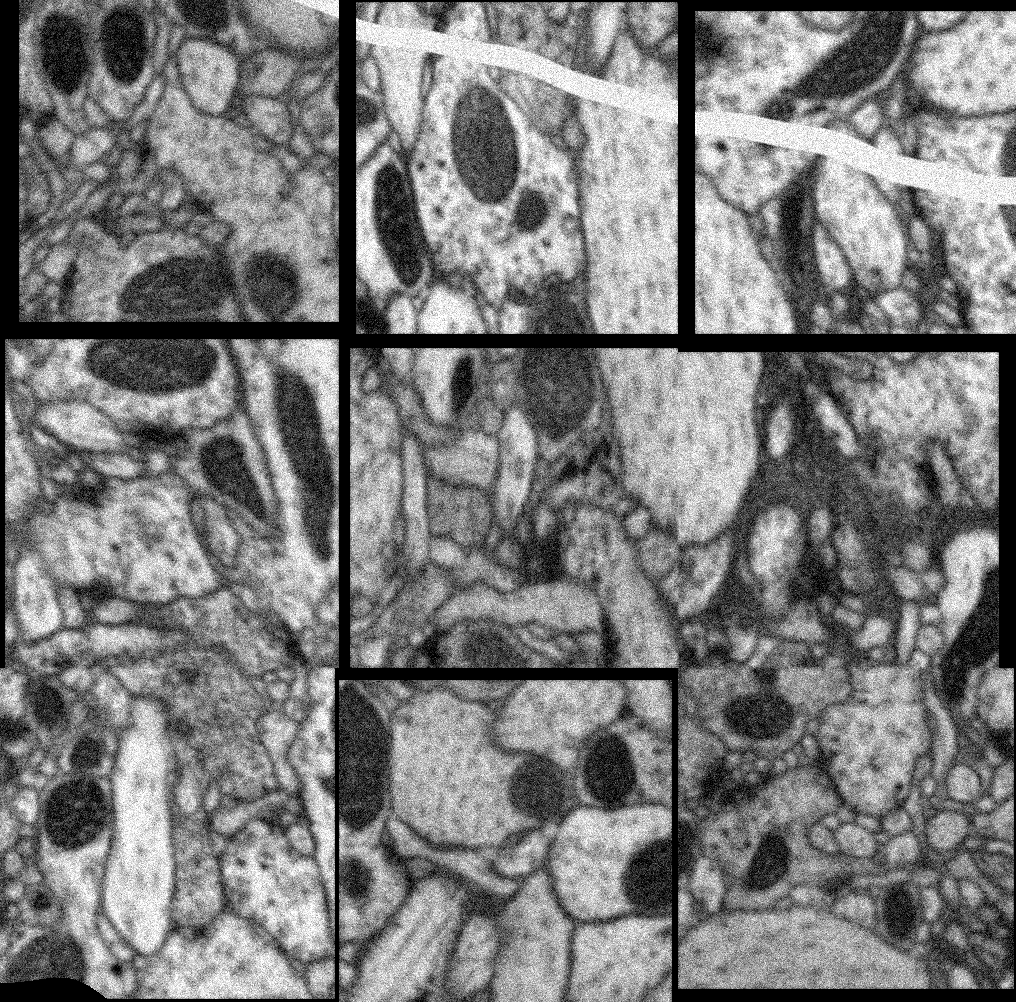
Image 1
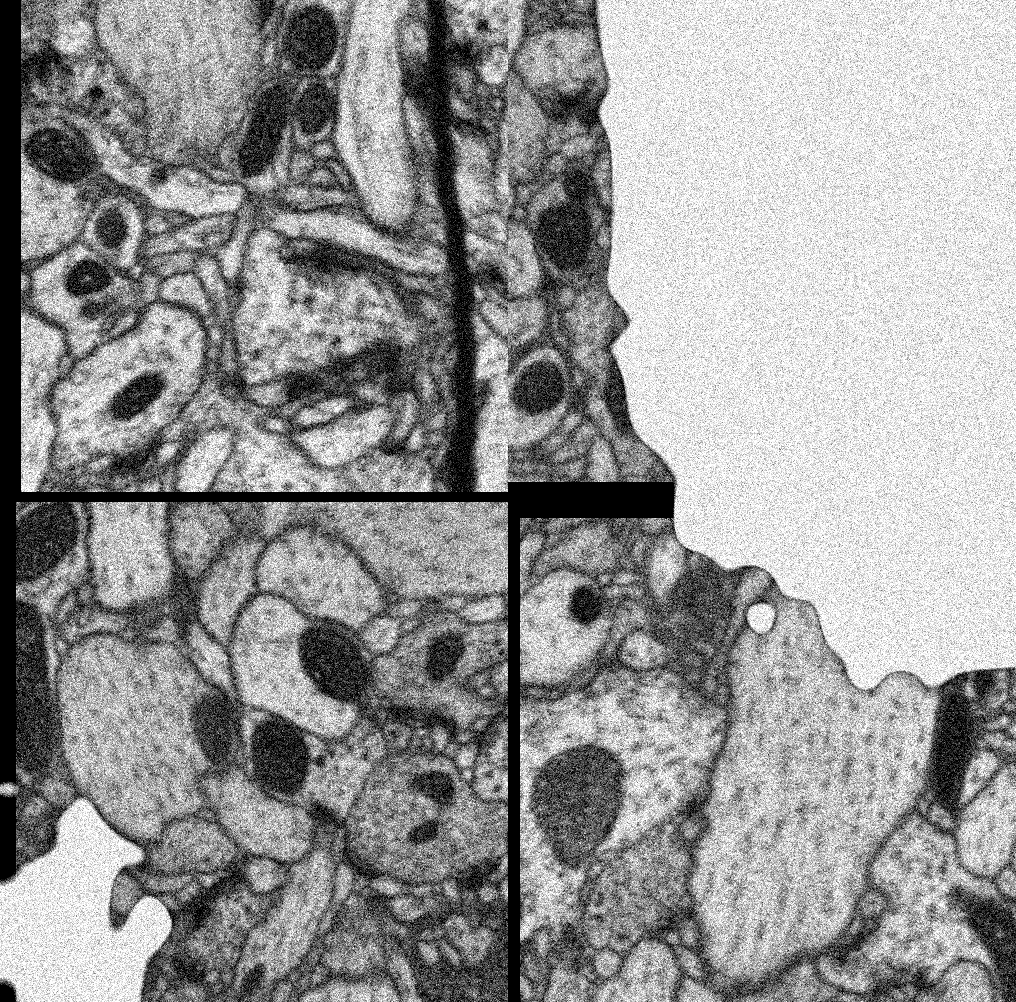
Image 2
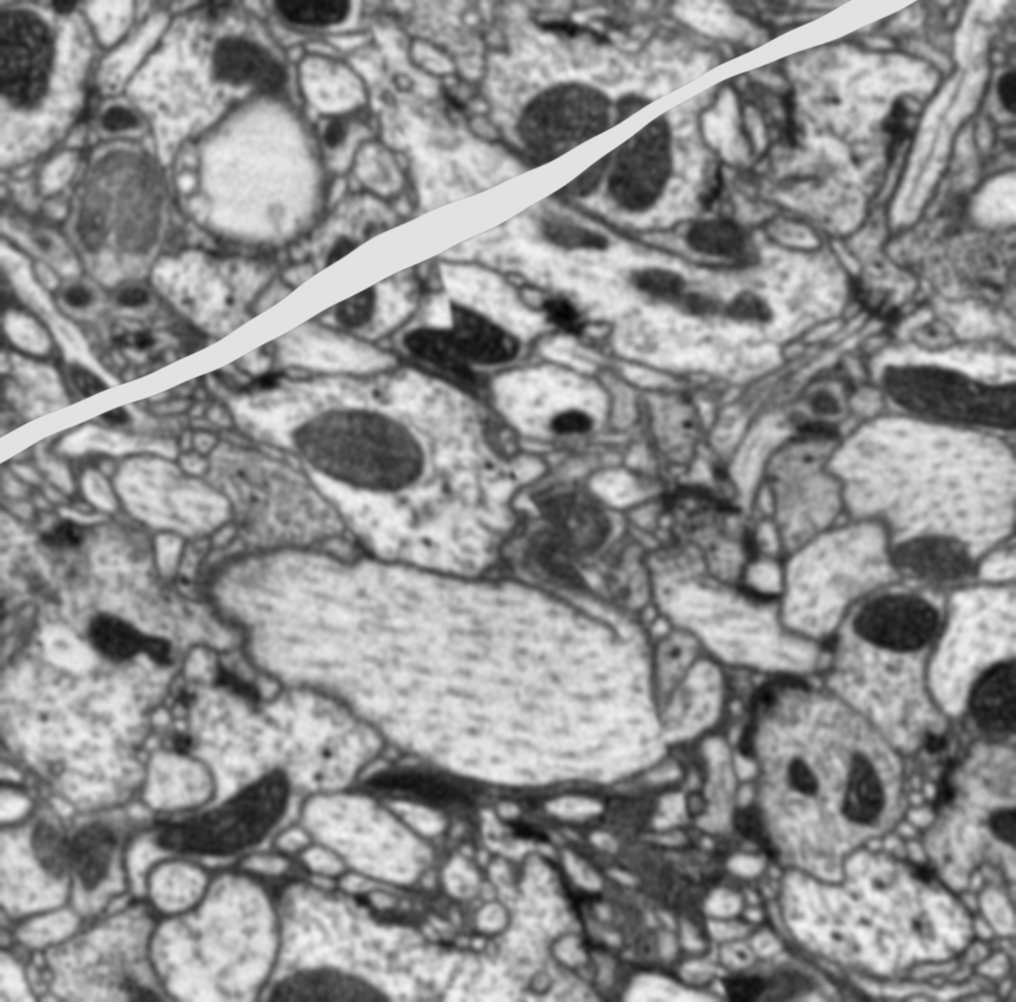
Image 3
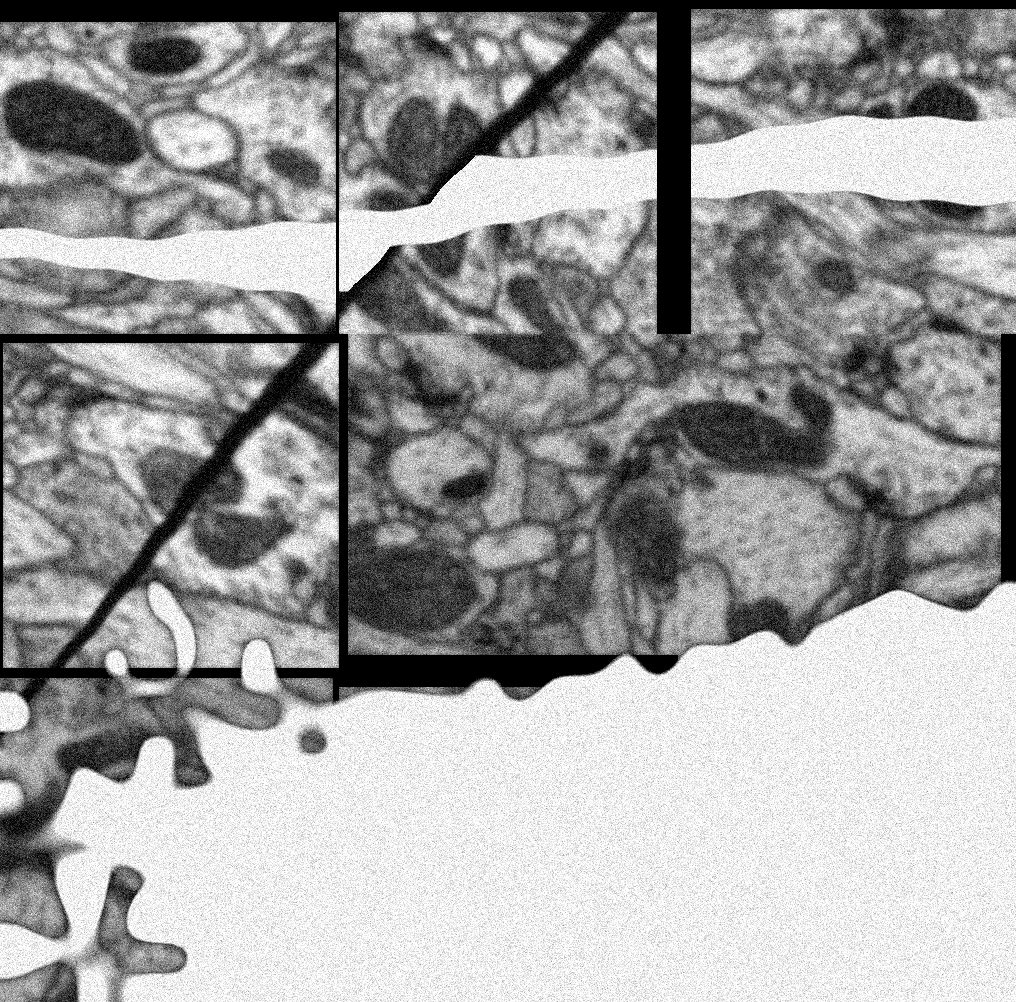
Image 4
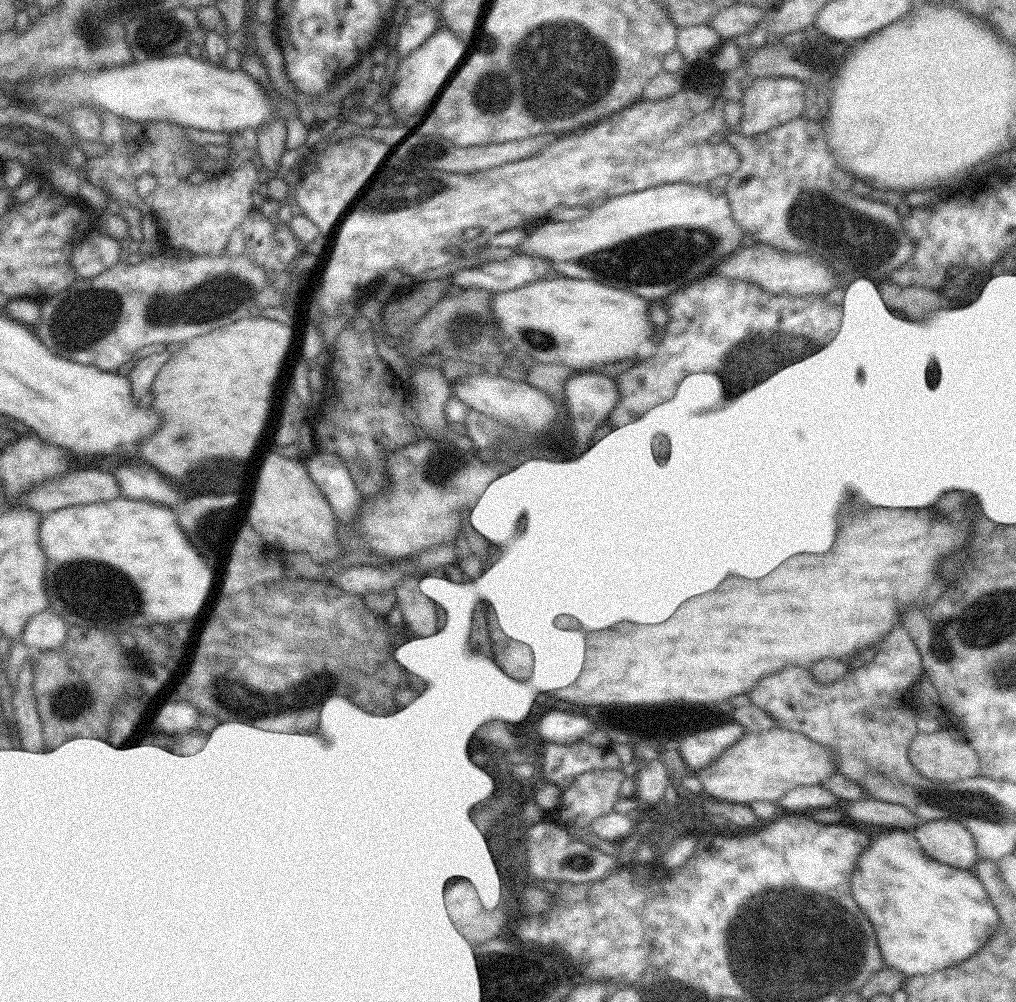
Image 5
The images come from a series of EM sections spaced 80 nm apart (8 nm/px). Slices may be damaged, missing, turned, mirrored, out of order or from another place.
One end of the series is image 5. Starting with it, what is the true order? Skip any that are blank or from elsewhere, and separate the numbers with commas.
5, 2, 3, 1, 4

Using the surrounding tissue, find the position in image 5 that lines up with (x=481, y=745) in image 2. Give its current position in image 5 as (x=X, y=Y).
(x=155, y=736)

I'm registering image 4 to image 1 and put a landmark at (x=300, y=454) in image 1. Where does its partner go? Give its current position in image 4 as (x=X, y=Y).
(x=526, y=337)

